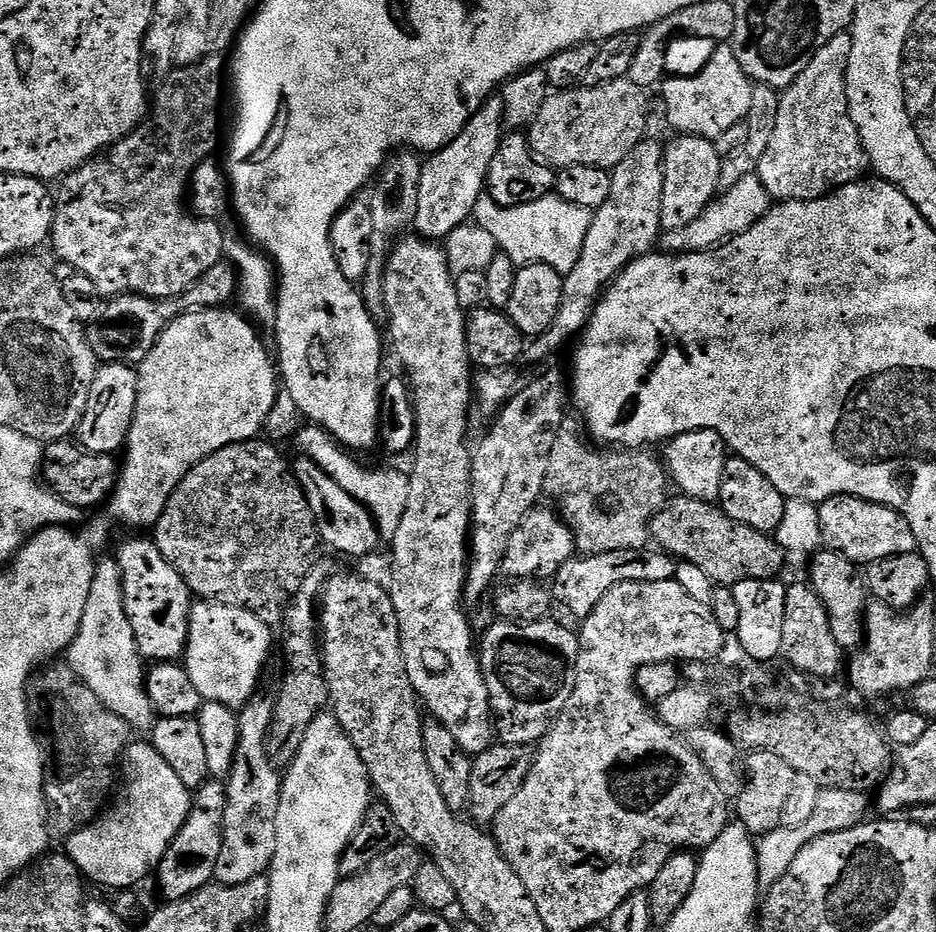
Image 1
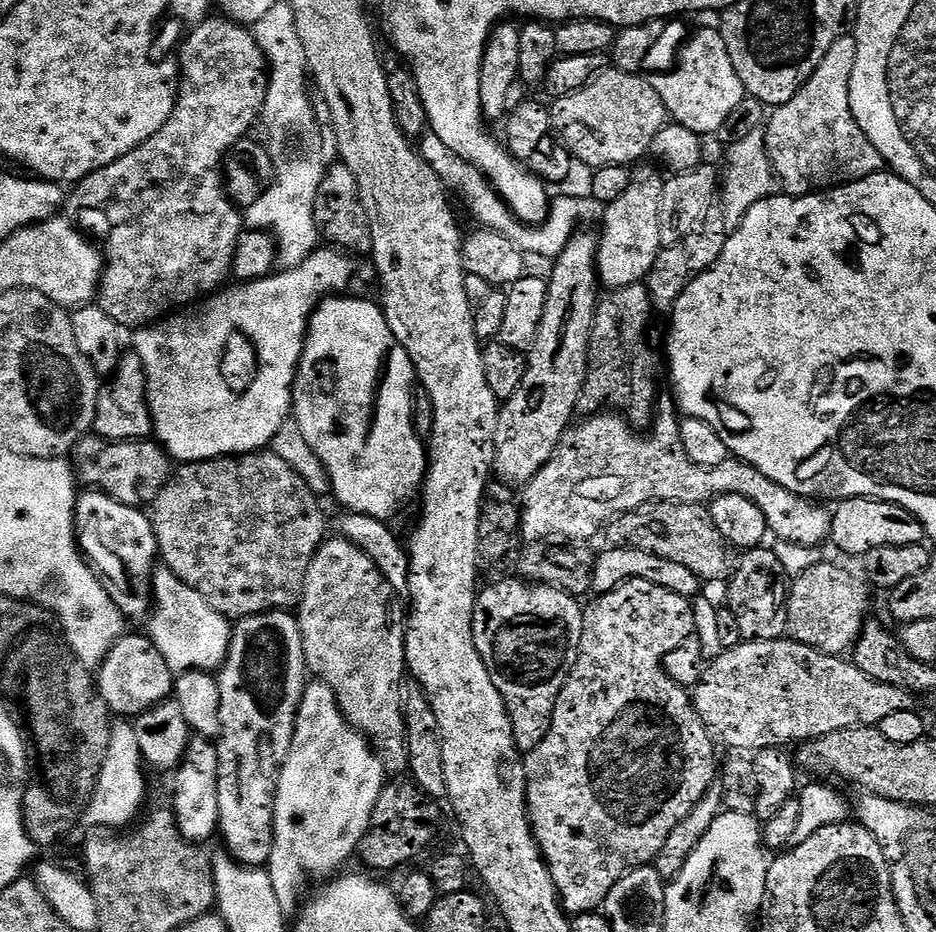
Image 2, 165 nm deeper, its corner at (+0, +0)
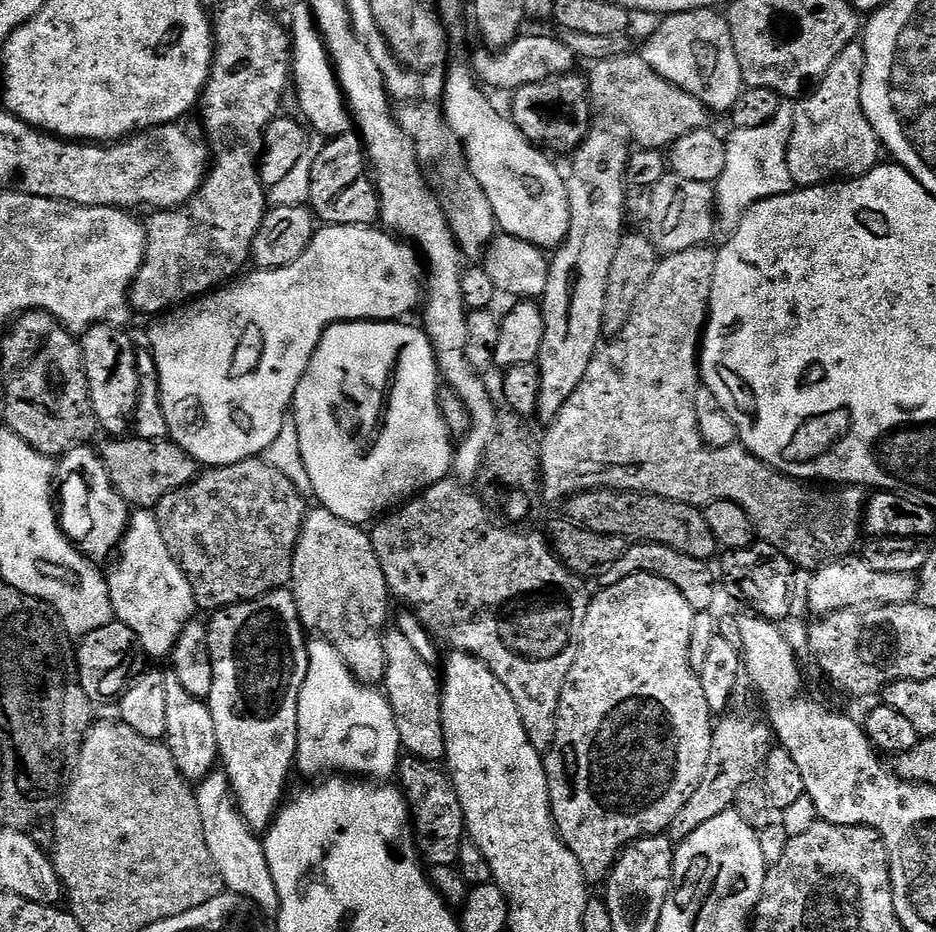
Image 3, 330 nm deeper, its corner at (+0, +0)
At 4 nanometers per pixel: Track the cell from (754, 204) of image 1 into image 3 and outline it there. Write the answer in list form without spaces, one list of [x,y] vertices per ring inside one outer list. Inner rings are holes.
[[[781,107],[779,114],[770,122],[766,122],[766,126],[754,126],[754,130],[737,128],[731,133],[732,137],[727,137],[725,170],[714,184],[718,224],[721,229],[725,228],[725,233],[735,232],[741,218],[759,200],[785,196],[787,192],[793,191],[794,185],[788,165],[792,113],[791,107]]]

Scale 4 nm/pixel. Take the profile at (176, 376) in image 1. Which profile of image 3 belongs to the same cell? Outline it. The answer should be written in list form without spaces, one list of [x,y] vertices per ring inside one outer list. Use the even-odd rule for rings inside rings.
[[[329,224],[321,227],[312,239],[311,246],[302,254],[302,258],[298,258],[290,266],[252,270],[252,273],[249,271],[243,278],[237,279],[207,296],[172,308],[171,311],[161,315],[155,321],[157,324],[148,332],[148,344],[152,347],[150,356],[156,362],[156,373],[160,379],[160,397],[162,398],[162,410],[166,414],[166,422],[168,423],[168,435],[178,447],[188,452],[197,465],[221,468],[227,464],[250,460],[267,453],[270,442],[274,442],[274,438],[278,438],[278,430],[282,430],[284,421],[289,419],[292,399],[298,390],[298,382],[302,382],[312,361],[312,356],[316,352],[318,342],[330,325],[349,322],[400,322],[407,317],[404,316],[407,312],[412,312],[415,308],[417,311],[421,307],[422,260],[417,249],[401,242],[391,231],[379,232],[378,229],[379,227],[376,226],[362,224],[358,226]]]

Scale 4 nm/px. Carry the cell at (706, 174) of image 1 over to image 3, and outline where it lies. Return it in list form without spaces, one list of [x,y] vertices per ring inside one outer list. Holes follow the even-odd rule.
[[[669,174],[662,178],[662,182],[658,182],[651,188],[650,196],[652,196],[652,230],[650,230],[650,237],[658,253],[664,256],[677,256],[679,252],[699,249],[711,238],[712,231],[717,231],[716,194],[711,183],[690,181],[687,178]]]

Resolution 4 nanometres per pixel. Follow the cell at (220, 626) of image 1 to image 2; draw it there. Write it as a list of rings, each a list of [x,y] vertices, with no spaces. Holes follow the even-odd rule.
[[[167,566],[157,567],[150,584],[156,587],[156,600],[154,596],[154,607],[150,612],[150,638],[162,658],[166,658],[166,666],[170,666],[176,674],[193,670],[211,673],[219,669],[227,660],[228,647],[232,644],[234,628],[228,617],[218,614],[218,610],[211,608],[202,594],[181,582]]]

